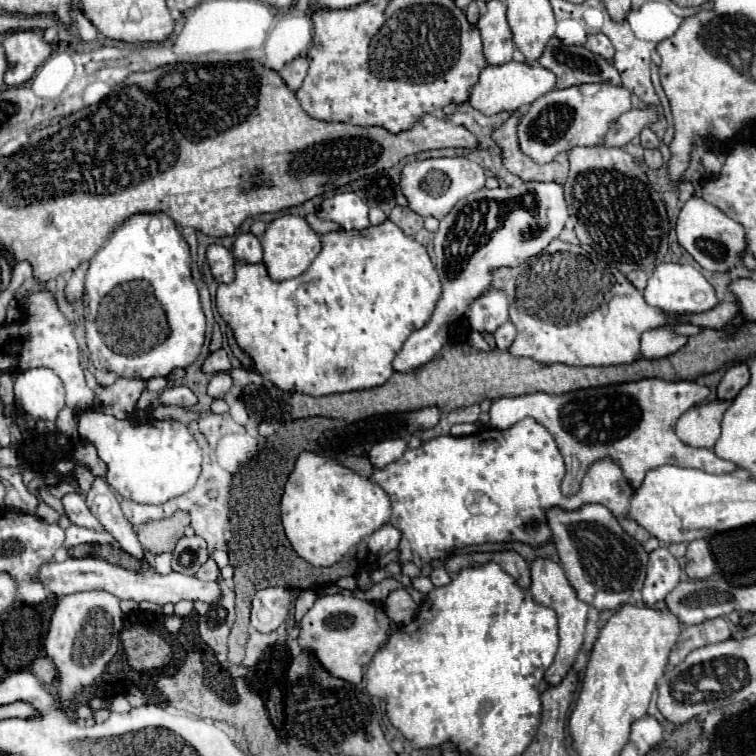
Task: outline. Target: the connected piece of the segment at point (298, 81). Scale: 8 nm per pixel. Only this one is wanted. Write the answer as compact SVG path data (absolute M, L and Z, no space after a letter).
M296 57L296 59L290 61L288 65L284 65L284 69L280 71L282 79L286 81L286 85L288 85L292 91L296 91L296 89L302 85L306 73L308 73L308 59L306 59L306 57Z

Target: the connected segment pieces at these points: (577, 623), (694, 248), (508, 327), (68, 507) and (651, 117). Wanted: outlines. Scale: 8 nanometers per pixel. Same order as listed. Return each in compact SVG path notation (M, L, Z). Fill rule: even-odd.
M534 559L532 565L532 585L530 585L530 593L534 597L536 603L542 603L546 607L552 607L558 615L558 635L560 635L560 647L558 647L558 653L554 657L554 663L546 669L546 675L544 679L550 683L550 685L558 685L566 673L570 671L574 659L576 659L576 653L580 651L582 647L582 641L584 641L584 625L586 625L586 615L588 615L588 605L584 601L580 601L576 597L576 589L570 585L564 569L560 563L554 563L550 559Z
M690 197L684 203L684 207L682 207L680 215L678 215L676 233L678 233L678 243L706 271L726 273L726 271L734 269L736 265L740 265L742 263L742 255L746 255L746 251L748 251L744 227L740 223L732 221L730 217L726 217L724 213L720 213L720 209L716 209L714 205L706 203L700 197Z
M506 321L504 325L500 325L500 329L494 331L494 339L496 339L496 347L502 351L502 349L508 349L512 345L512 341L516 339L516 327Z
M68 493L68 495L64 495L62 503L64 503L64 511L66 511L66 515L68 515L68 519L72 523L82 525L82 527L90 527L90 529L98 529L98 531L102 529L98 519L86 507L84 497L80 493Z
M656 107L630 109L628 113L620 115L620 119L614 123L614 127L606 133L606 145L608 147L624 147L644 127L650 127L656 121L660 121L660 113Z

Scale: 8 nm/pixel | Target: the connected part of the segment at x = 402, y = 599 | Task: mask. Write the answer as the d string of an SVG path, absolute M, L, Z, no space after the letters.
M396 589L396 591L392 591L392 593L386 597L384 607L388 609L390 621L394 621L398 627L412 623L414 615L416 615L416 611L418 611L418 605L412 601L412 597L406 593L406 589Z

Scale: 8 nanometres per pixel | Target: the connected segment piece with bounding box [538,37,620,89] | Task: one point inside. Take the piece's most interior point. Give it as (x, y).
(573, 65)

